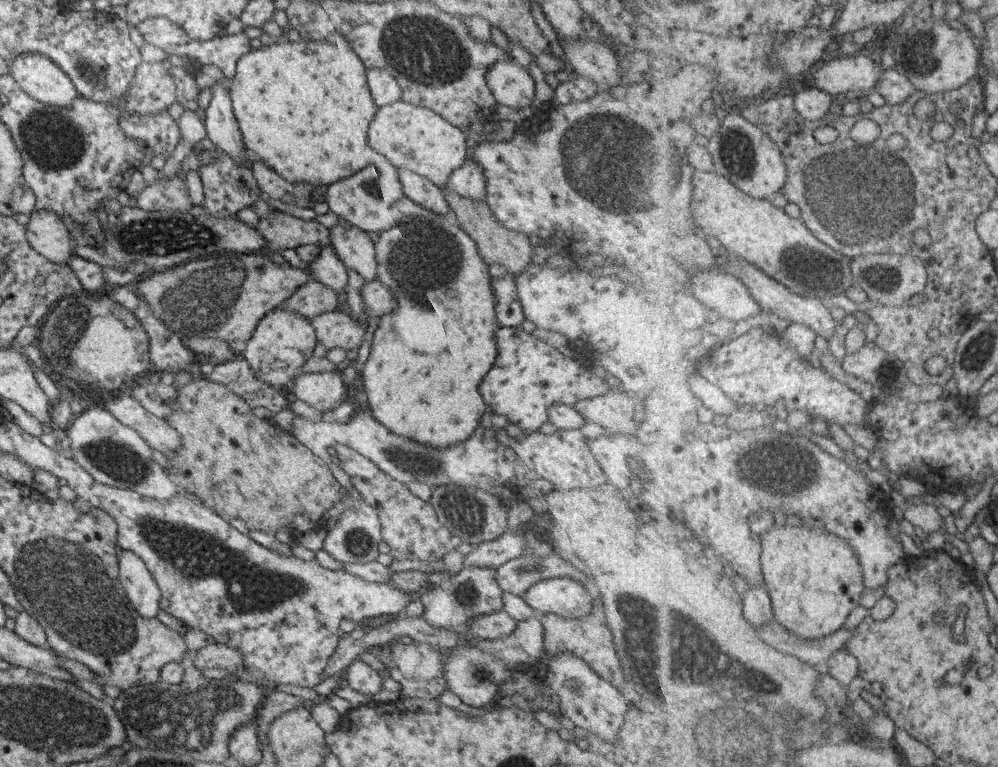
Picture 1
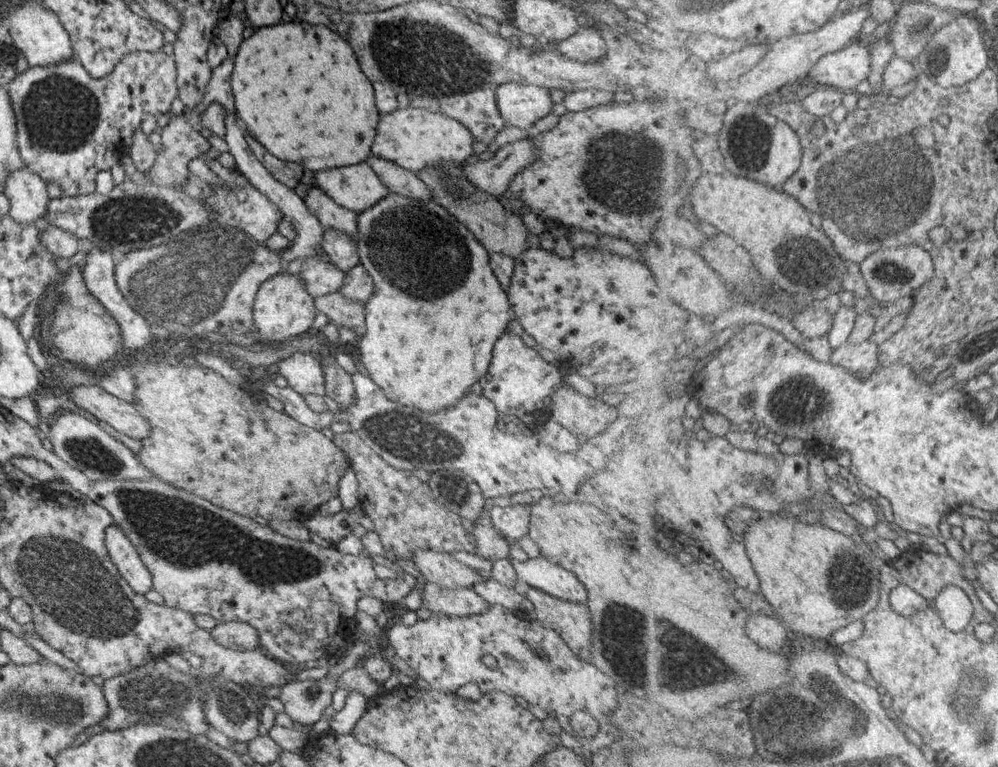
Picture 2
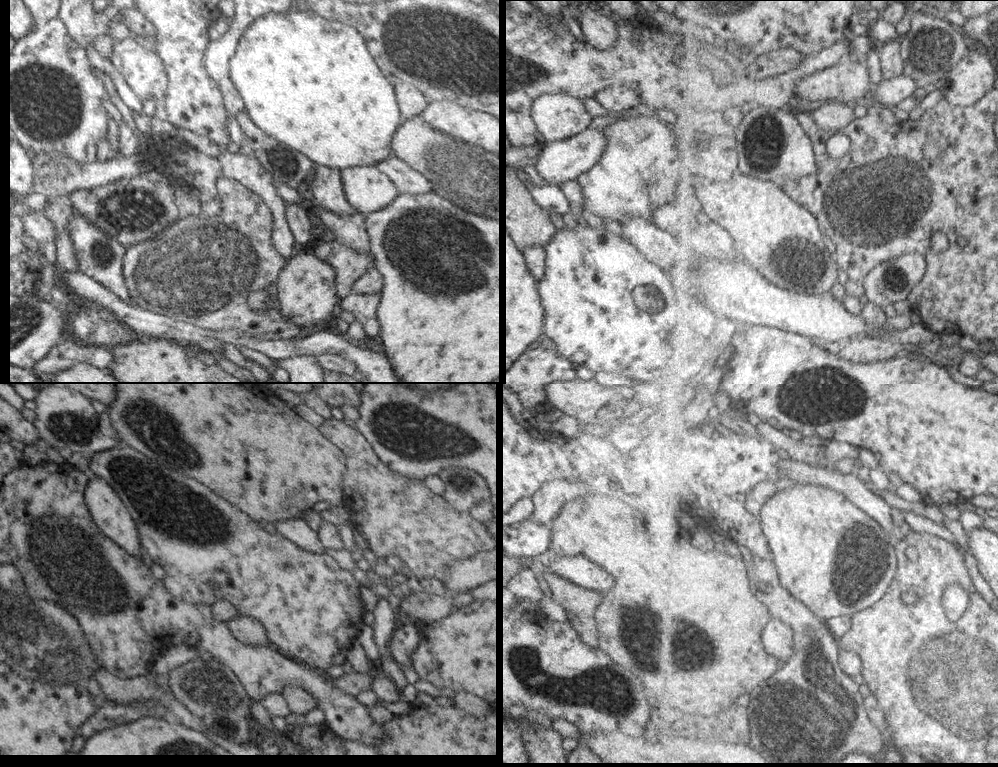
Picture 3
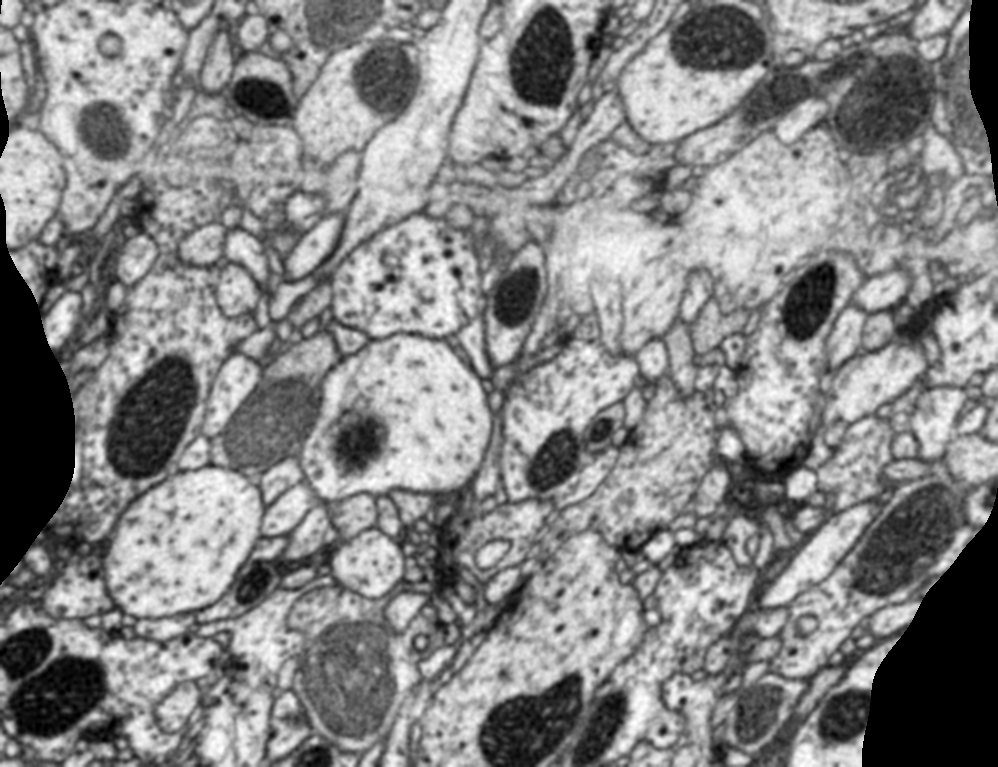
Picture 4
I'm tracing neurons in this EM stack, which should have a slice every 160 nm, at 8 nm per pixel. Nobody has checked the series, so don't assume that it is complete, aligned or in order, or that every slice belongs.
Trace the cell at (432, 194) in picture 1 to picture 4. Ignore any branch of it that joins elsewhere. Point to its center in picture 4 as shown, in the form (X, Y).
(273, 483)

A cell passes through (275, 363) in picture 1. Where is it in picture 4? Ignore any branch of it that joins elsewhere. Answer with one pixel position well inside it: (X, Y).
(369, 563)

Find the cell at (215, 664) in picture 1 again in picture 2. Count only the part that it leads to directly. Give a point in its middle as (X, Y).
(238, 635)

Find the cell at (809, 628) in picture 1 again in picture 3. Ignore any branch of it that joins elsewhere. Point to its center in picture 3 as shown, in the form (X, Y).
(830, 554)

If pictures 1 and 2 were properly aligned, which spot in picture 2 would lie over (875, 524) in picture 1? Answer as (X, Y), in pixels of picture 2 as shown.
(862, 536)

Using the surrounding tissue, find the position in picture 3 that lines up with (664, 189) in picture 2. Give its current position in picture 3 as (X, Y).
(681, 200)

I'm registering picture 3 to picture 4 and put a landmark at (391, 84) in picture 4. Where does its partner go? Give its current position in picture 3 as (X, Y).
(784, 260)

